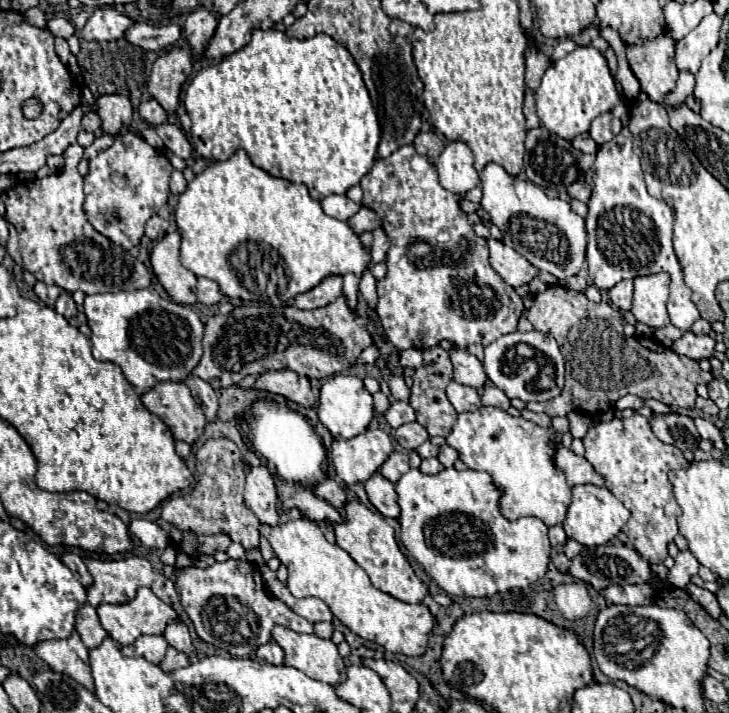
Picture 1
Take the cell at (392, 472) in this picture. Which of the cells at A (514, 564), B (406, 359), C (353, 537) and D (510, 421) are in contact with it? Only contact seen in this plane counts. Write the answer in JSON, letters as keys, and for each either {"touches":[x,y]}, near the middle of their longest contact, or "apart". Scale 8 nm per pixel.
{"A":{"touches":[401,475]},"B":"apart","C":"apart","D":"apart"}

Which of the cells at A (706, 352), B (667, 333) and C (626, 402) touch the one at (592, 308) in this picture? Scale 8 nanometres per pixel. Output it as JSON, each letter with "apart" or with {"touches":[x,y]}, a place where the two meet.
{"A":{"touches":[683,355]},"B":{"touches":[661,342]},"C":{"touches":[625,395]}}

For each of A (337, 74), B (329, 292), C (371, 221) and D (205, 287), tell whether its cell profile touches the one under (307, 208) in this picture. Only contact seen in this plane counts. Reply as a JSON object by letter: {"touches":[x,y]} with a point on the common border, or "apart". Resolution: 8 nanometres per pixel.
{"A":{"touches":[268,173]},"B":{"touches":[315,285]},"C":{"touches":[352,229]},"D":{"touches":[214,281]}}

